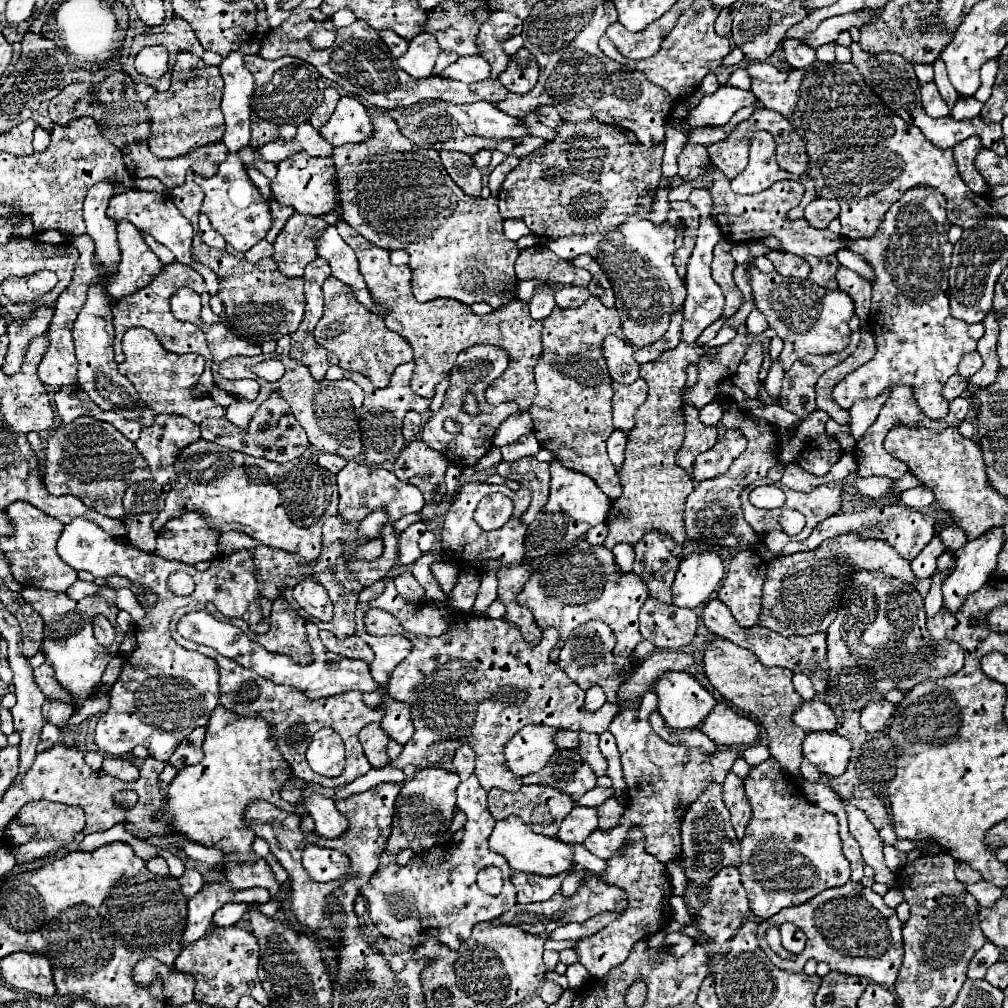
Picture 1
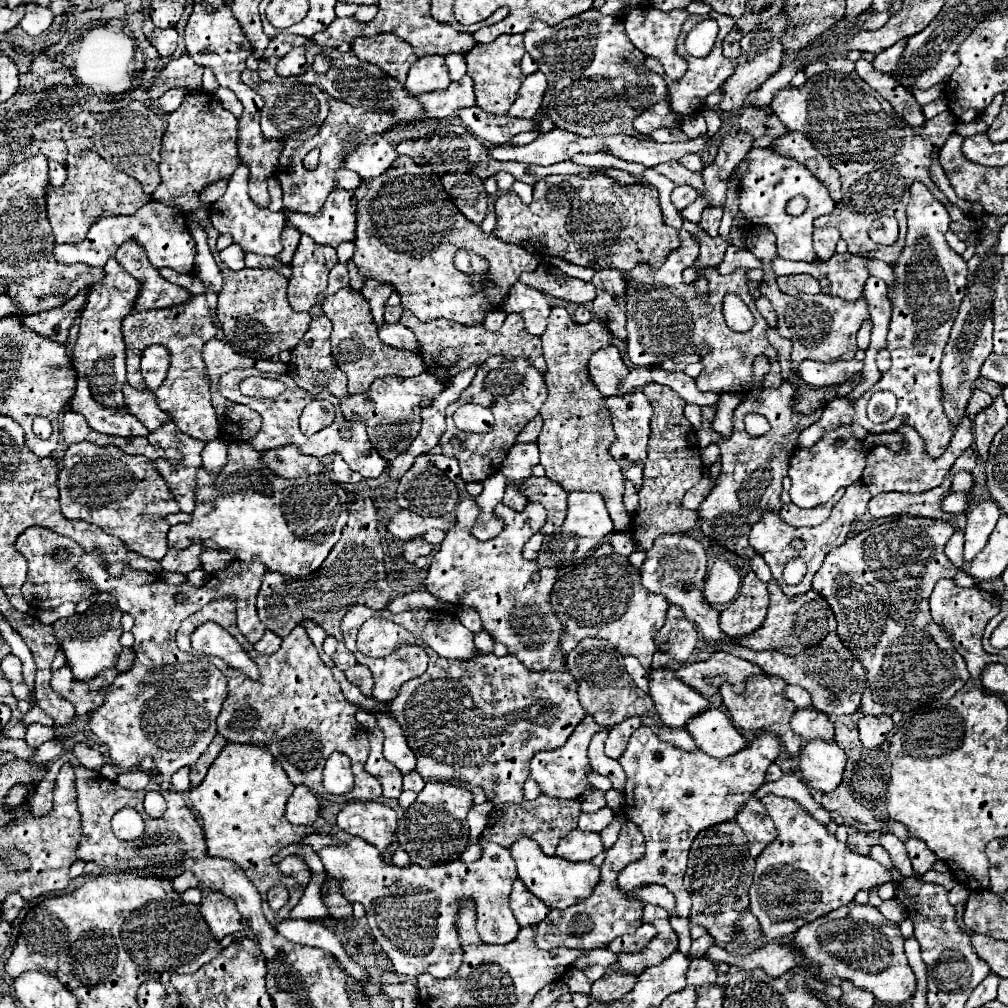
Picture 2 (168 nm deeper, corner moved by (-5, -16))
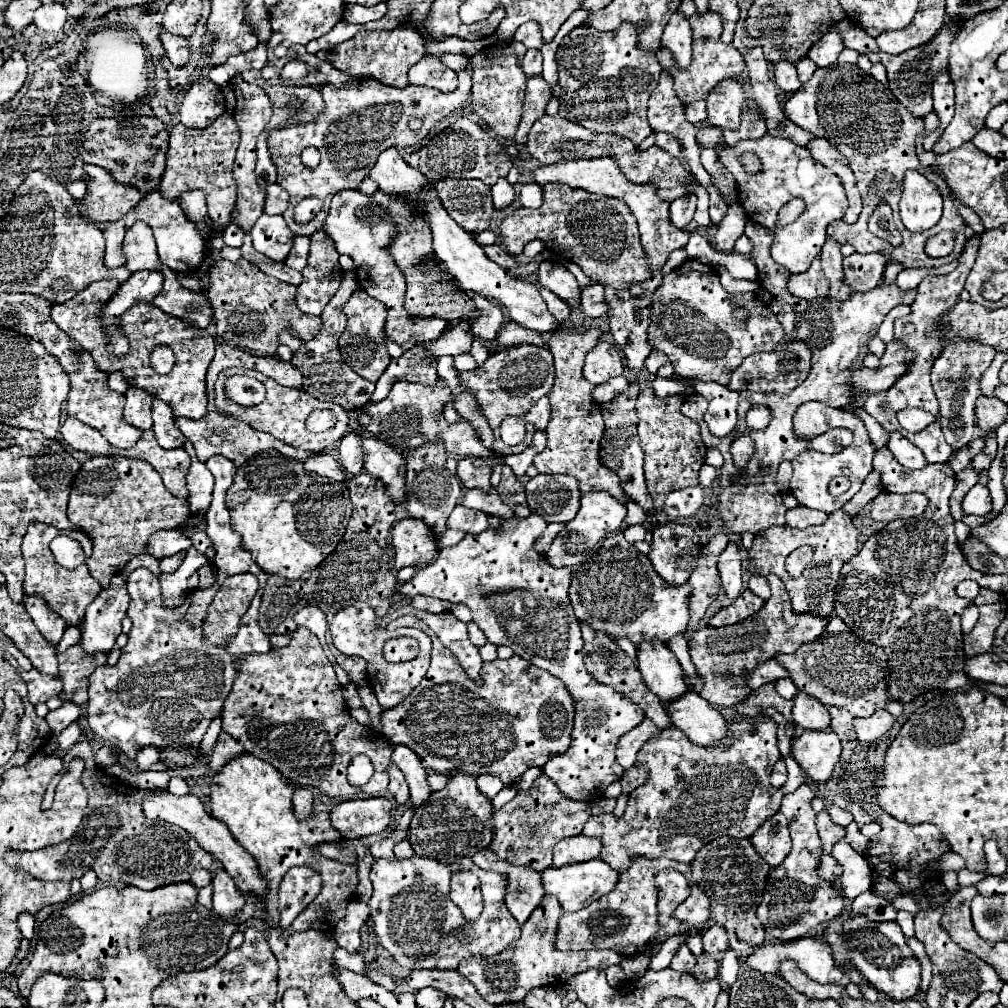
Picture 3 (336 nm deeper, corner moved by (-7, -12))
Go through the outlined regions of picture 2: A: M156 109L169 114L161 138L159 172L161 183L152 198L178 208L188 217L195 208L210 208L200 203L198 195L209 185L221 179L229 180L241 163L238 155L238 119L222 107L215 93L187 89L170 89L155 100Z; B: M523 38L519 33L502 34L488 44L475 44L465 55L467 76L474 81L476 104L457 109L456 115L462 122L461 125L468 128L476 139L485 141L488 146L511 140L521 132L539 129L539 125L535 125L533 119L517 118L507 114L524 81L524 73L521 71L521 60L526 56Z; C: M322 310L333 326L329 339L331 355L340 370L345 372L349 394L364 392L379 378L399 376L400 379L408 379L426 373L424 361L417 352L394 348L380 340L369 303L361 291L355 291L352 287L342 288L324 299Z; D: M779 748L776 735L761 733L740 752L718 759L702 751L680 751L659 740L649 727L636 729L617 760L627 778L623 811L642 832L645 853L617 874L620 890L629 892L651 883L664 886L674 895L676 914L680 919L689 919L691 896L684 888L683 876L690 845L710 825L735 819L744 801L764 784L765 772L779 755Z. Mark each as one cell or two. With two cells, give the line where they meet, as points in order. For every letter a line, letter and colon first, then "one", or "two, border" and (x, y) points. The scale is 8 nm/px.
A: two, border (192, 90), (181, 99), (179, 105), (169, 114)
B: two, border (475, 105), (492, 113), (506, 114)
C: one
D: one

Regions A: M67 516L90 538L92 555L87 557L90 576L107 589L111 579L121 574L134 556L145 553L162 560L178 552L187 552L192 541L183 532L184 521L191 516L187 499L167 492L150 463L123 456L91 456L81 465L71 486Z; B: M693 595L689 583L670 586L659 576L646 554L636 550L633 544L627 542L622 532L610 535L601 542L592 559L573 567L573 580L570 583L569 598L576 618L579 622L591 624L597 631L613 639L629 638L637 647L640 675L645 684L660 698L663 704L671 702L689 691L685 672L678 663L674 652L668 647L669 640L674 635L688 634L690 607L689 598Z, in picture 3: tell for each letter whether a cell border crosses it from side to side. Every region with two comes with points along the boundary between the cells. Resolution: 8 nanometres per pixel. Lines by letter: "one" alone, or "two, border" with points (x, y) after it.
A: two, border (181, 529), (161, 529), (156, 531), (145, 543), (145, 552)
B: two, border (666, 642), (656, 638), (644, 639), (636, 646)

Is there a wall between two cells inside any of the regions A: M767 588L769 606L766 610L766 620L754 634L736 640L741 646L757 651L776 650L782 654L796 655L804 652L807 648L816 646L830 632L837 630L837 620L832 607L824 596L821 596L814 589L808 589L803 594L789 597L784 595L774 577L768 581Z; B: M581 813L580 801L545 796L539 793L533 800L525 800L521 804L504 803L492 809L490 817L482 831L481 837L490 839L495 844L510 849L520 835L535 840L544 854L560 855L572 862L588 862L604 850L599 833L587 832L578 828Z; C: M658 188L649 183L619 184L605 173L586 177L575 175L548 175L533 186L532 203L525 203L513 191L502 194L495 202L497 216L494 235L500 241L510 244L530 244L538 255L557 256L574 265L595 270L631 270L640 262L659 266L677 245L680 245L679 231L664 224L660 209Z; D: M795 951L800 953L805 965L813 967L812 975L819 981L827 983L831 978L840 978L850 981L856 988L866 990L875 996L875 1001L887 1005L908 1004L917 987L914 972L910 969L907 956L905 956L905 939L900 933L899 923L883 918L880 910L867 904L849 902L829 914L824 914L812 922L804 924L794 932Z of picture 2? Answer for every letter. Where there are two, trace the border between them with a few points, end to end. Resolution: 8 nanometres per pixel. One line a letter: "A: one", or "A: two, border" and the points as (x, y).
A: one
B: two, border (577, 828), (572, 829), (557, 844), (555, 854)
C: one
D: one

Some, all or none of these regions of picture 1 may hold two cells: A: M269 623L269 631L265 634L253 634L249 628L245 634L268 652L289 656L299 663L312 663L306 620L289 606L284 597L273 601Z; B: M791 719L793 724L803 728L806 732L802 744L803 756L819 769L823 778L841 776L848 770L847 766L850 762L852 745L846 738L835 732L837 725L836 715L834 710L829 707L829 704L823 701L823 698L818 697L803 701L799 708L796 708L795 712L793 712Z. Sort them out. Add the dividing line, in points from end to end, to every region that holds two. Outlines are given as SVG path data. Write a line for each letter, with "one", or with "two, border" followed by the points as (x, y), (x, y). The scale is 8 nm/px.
A: one
B: two, border (834, 731), (811, 731), (806, 733)

